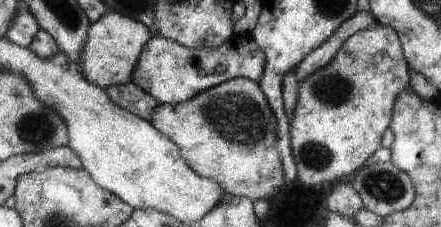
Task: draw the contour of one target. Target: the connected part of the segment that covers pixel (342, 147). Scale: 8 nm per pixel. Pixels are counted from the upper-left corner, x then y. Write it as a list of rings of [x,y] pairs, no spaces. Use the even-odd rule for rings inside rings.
[[[376,21],[347,39],[324,72],[310,74],[299,83],[289,131],[297,178],[302,184],[344,180],[379,150],[384,132],[391,128],[396,98],[410,85],[408,65],[394,29]]]

